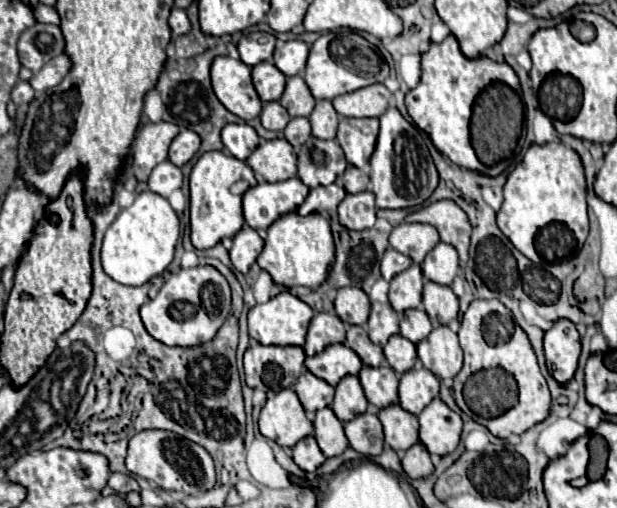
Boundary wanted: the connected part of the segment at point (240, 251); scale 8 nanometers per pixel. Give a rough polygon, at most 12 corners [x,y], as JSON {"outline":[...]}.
{"outline":[[249,224],[233,236],[229,256],[239,272],[247,274],[263,240]]}

